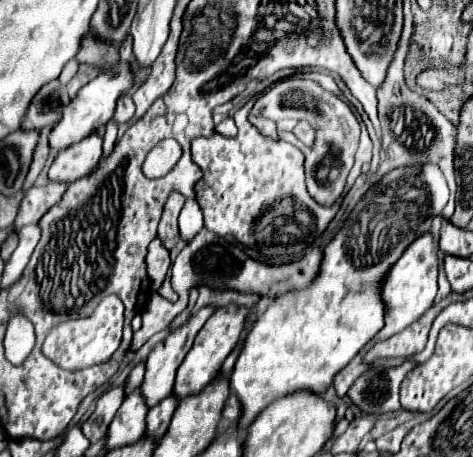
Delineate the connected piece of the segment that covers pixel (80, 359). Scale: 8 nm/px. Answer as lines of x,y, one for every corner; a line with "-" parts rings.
108,295
100,301
96,311
88,317
66,321
58,327
54,327
42,347
42,353
52,359
62,369
86,369
96,363
104,363
112,357
112,353
120,347
122,339
122,323
124,323
124,305
116,295

